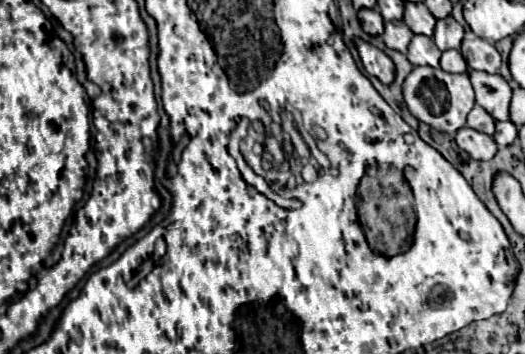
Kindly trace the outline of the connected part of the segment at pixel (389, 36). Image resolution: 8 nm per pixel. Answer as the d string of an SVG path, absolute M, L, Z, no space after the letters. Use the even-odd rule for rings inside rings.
M387 21L383 41L389 49L395 49L399 53L407 53L407 47L409 47L409 41L413 39L413 35L415 33L405 25L405 21L399 21L399 23Z

